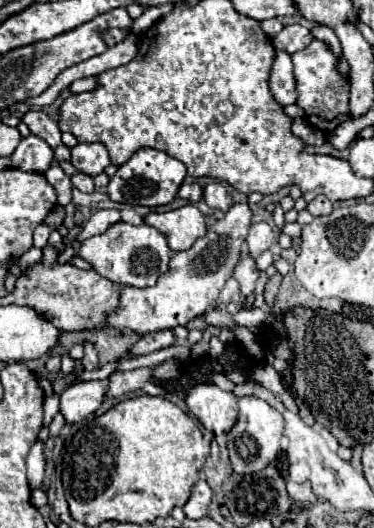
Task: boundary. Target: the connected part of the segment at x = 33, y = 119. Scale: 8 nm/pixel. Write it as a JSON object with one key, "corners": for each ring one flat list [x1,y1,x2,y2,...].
{"corners":[[28,110,28,112,24,114,22,122,30,128,30,132,32,132,34,136,40,136,40,138,46,140,52,148,56,148,56,146,62,142,62,140,60,140,62,132,60,132,60,128,58,128,58,122,54,122,46,112,42,112,42,110]]}

